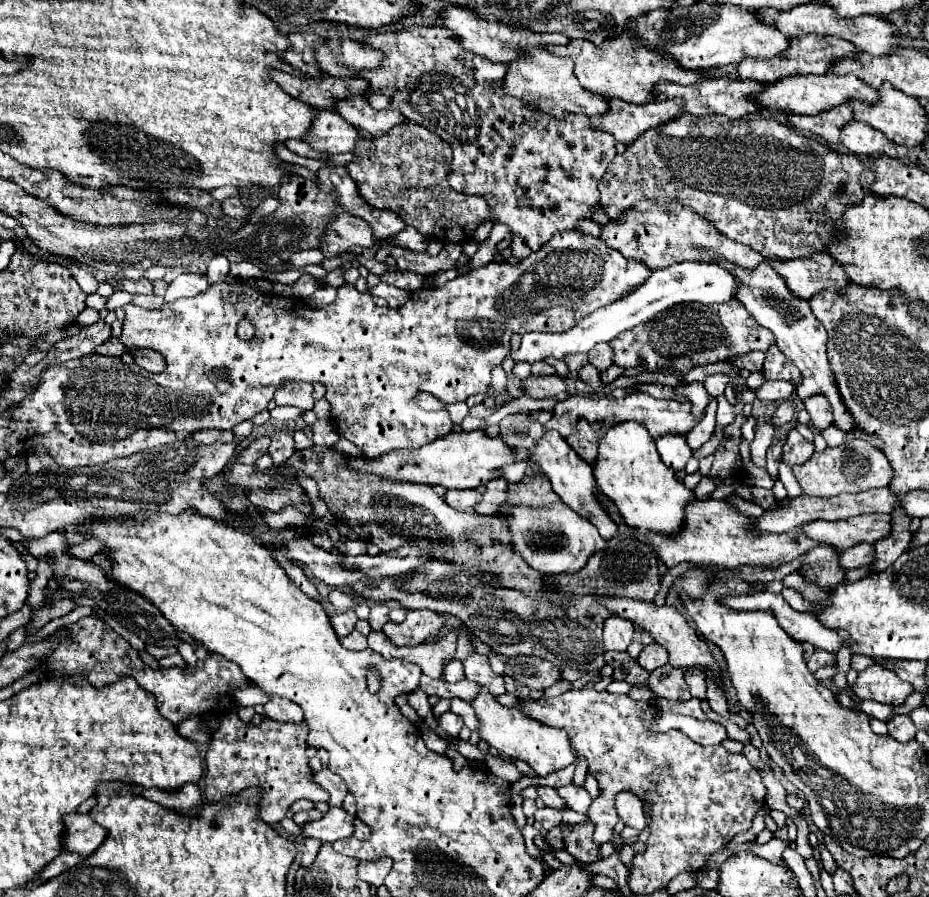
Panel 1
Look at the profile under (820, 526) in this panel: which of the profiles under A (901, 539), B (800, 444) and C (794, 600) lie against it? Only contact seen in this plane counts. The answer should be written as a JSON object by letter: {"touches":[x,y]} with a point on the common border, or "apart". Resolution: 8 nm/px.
{"A":{"touches":[889,534]},"B":"apart","C":"apart"}

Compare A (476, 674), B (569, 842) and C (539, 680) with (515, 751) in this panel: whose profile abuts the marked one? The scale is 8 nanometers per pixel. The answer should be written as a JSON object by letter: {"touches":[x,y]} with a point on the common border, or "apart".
{"A":{"touches":[488,690]},"B":"apart","C":"apart"}

